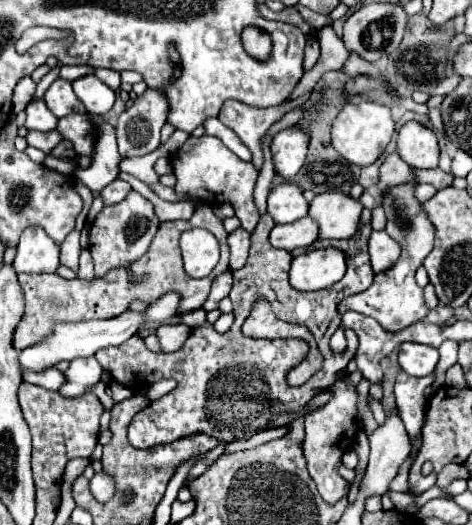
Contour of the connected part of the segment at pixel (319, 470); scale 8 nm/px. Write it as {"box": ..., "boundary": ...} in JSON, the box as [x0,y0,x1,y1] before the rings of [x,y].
{"box":[303,377,357,505],"boundary":[[[347,377],[339,379],[339,383],[335,383],[335,387],[327,389],[327,391],[333,395],[331,401],[323,409],[317,409],[317,411],[313,411],[305,417],[305,433],[307,435],[305,435],[305,441],[303,441],[303,451],[305,451],[309,475],[313,477],[321,497],[325,499],[325,503],[335,505],[339,499],[347,497],[347,489],[351,487],[349,481],[345,481],[343,477],[337,475],[335,467],[341,461],[345,449],[355,443],[355,435],[357,435],[357,393],[355,393],[355,387],[347,385]]]}

